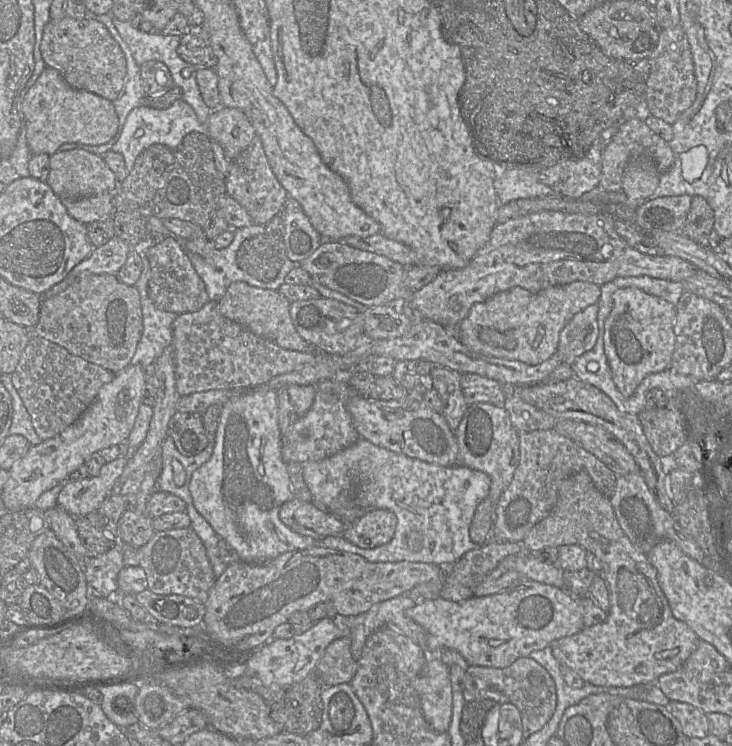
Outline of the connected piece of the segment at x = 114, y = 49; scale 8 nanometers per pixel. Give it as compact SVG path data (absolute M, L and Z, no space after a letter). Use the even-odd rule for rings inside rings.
M64 17L50 20L40 44L42 58L77 90L86 90L114 101L122 91L127 67L125 55L103 23L93 19Z

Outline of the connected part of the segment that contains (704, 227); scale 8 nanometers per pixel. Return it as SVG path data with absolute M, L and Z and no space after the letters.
M694 196L682 229L682 233L702 245L707 245L707 240L714 225L714 212L709 203L702 196Z

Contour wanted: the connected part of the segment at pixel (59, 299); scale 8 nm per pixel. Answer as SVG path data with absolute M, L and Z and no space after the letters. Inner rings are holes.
M87 274L76 279L62 292L42 299L40 318L32 329L32 336L47 339L71 354L117 374L130 364L142 331L142 310L137 288L122 283L116 274Z

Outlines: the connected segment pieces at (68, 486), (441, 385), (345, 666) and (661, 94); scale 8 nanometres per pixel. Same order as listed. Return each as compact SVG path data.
M119 457L106 462L100 473L77 481L66 481L58 495L57 506L73 517L81 517L98 510L113 492L129 457Z
M435 366L427 380L428 386L437 390L442 401L441 414L451 430L457 430L468 408L460 381L462 374L441 366Z
M349 635L330 643L319 659L314 673L323 687L350 683L357 670L357 661L351 652Z
M681 26L661 29L657 46L648 60L650 71L646 76L644 113L672 125L693 104L697 93L692 52Z

